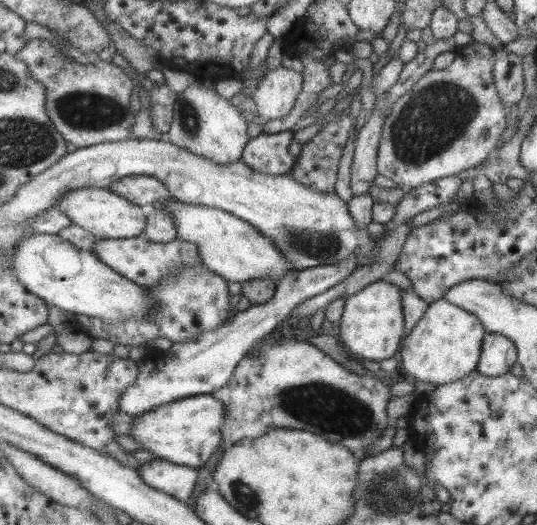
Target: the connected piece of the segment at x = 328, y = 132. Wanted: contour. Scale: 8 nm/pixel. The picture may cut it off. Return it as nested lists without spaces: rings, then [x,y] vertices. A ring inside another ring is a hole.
[[[345,111],[342,115],[333,116],[311,140],[299,144],[301,154],[295,153],[295,164],[286,172],[287,177],[291,177],[297,183],[303,184],[313,191],[334,193],[337,166],[353,124],[349,115],[349,112]]]

